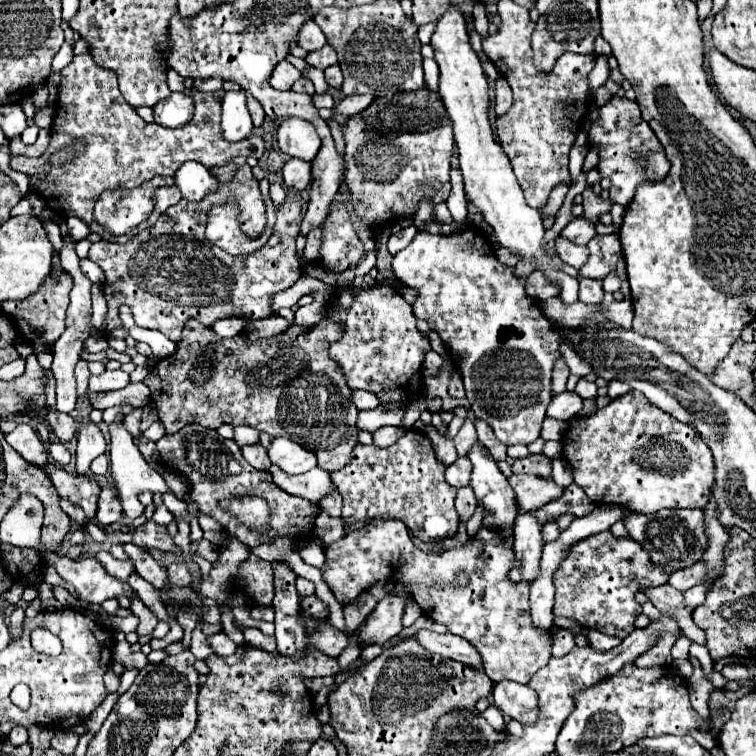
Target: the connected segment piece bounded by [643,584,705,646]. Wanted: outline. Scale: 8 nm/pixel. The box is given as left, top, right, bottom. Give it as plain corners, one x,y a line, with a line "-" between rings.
669,584
665,586
657,586
657,588
649,588
643,590
655,608
659,608
663,614
673,614
677,624
681,626
681,632
695,644
703,644
705,646
705,634
695,626
693,618
691,618
691,610
685,606
683,602
683,594
675,588
671,588

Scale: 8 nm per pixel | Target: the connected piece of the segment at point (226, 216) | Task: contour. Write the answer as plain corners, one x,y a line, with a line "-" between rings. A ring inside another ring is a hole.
261,180
259,186
261,186
261,192
263,192
263,200
265,200
265,206
267,206
267,220
269,220
261,238
249,240
247,236
241,234
239,222
237,222
239,210
231,202
227,202
225,206
215,206
209,212
207,238
209,238
209,242
217,244
221,250
227,250
227,254
233,254
233,256
253,254
259,248
265,246
265,242
269,240
269,236
273,232
275,208
273,208
273,202
269,198
269,182
267,180

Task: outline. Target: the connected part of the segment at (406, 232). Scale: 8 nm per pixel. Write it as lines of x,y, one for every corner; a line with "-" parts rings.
407,226
403,228
399,234
393,234
387,242
387,250
395,256
397,252
401,252
403,248
407,248
407,244
413,240
413,236
417,234
417,228
415,226

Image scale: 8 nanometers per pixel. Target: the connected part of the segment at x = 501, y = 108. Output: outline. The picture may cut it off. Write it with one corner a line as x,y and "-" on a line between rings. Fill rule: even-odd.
505,78
497,80
497,88
495,88
495,112
497,116
507,114
507,110
513,106
513,96
511,96
511,88
505,82

